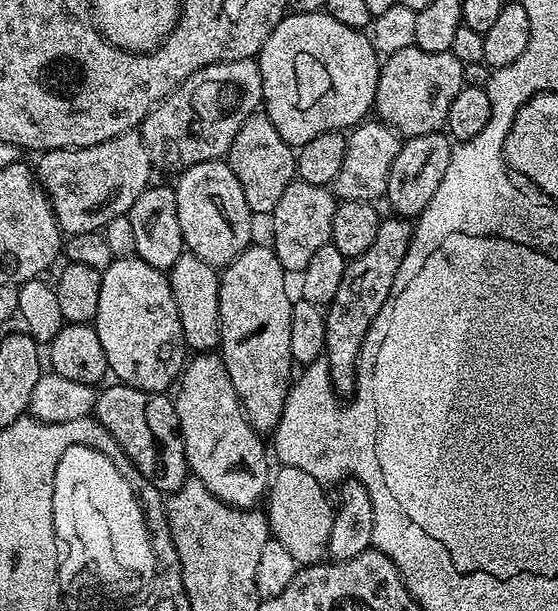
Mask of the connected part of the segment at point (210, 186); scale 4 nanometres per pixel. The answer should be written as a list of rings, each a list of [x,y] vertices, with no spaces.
[[[213,159],[200,165],[192,165],[177,176],[178,183],[173,184],[176,193],[176,217],[180,217],[180,233],[185,250],[189,254],[200,257],[200,261],[208,261],[216,269],[224,269],[240,253],[251,246],[250,222],[252,216],[248,209],[248,201],[244,201],[244,189],[240,189],[240,181],[236,181],[236,173],[232,173],[229,162]]]

